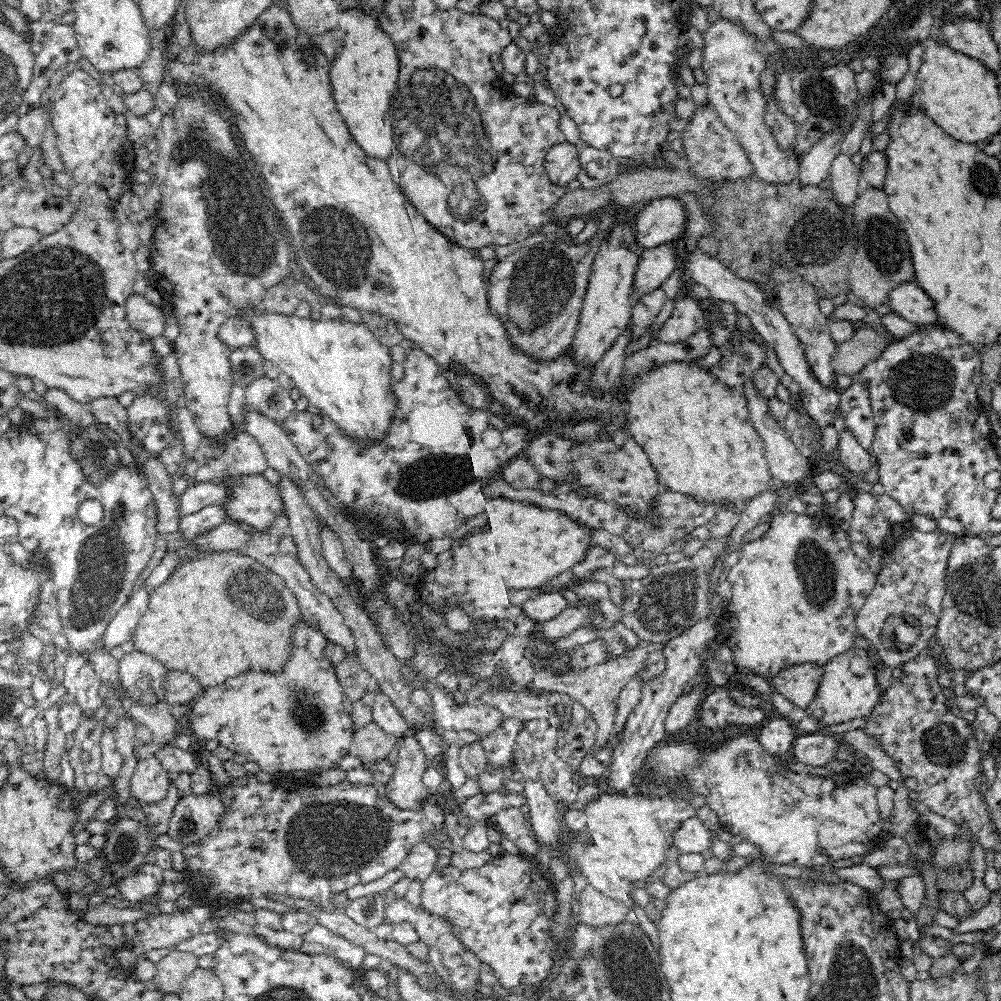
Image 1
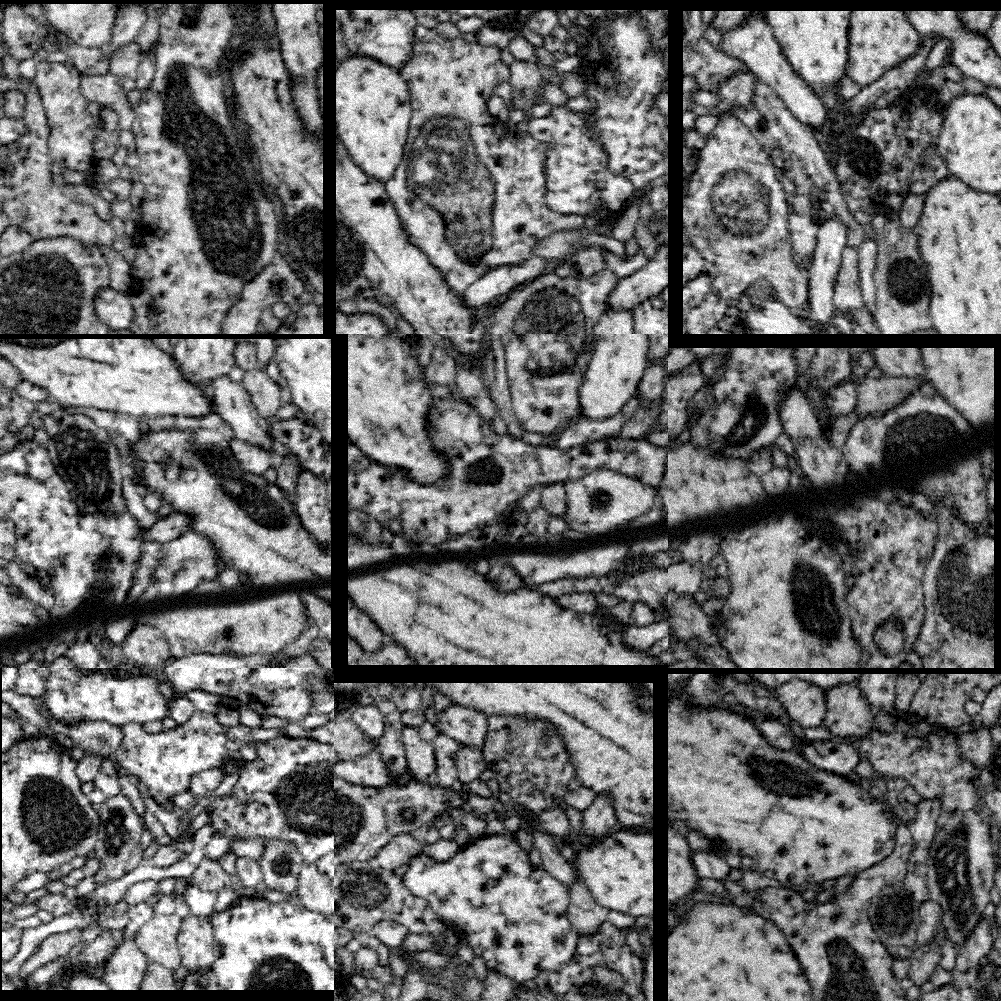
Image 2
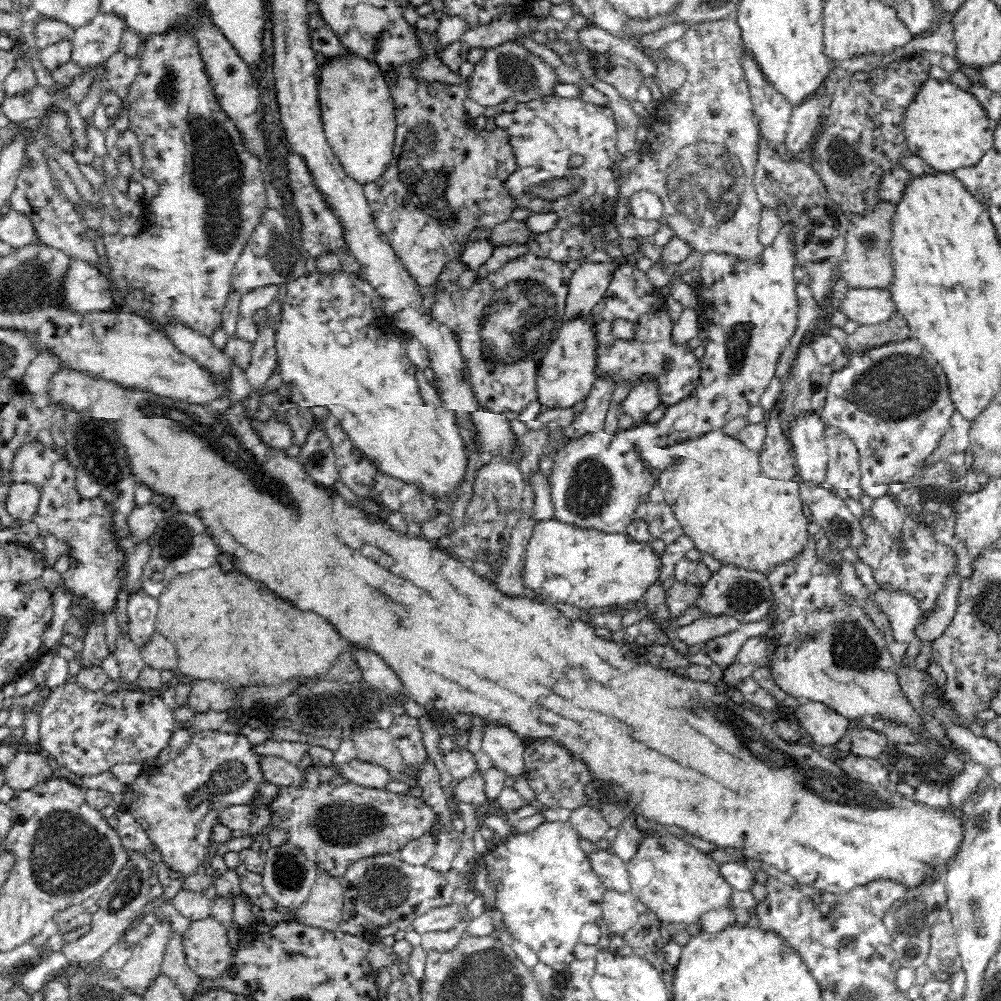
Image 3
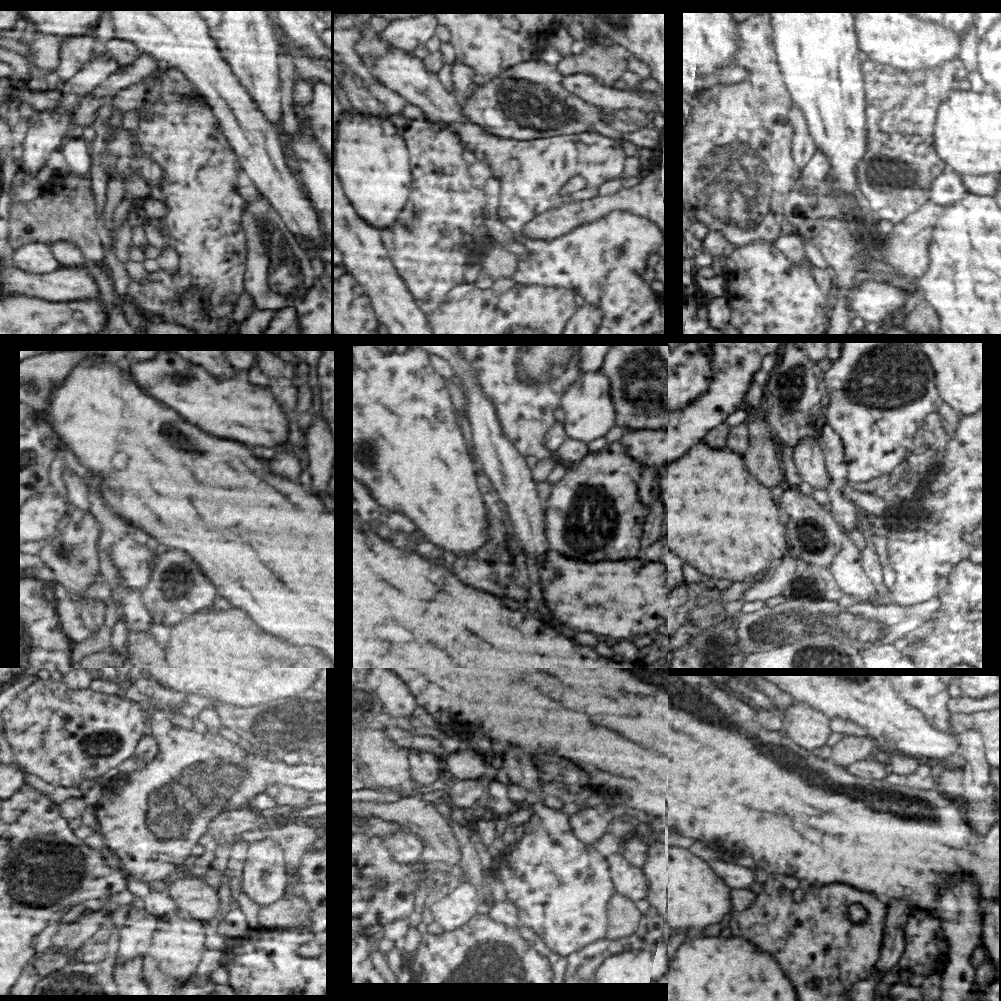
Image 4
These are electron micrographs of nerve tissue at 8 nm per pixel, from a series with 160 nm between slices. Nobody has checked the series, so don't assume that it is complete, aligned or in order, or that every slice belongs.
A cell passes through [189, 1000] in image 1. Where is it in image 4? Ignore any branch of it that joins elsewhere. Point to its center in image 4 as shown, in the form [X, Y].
[179, 943]

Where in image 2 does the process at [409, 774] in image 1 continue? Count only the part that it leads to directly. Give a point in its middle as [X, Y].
[370, 772]

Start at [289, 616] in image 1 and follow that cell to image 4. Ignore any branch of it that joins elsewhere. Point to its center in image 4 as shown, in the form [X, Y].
[223, 665]

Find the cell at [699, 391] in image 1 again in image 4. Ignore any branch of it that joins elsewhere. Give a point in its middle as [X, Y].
[712, 512]

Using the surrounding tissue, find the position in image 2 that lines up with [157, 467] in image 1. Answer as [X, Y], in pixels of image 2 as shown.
[153, 478]

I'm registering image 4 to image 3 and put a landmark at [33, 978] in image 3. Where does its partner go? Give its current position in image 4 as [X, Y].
[10, 985]

